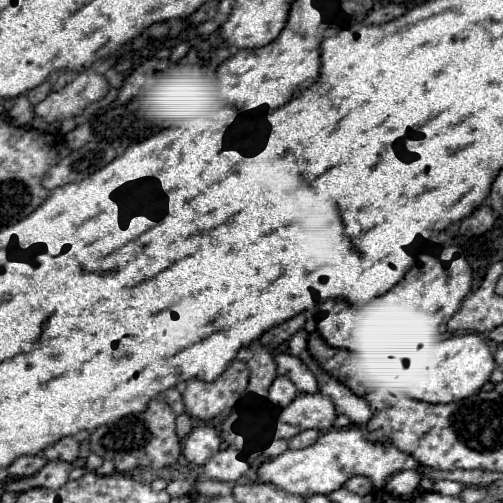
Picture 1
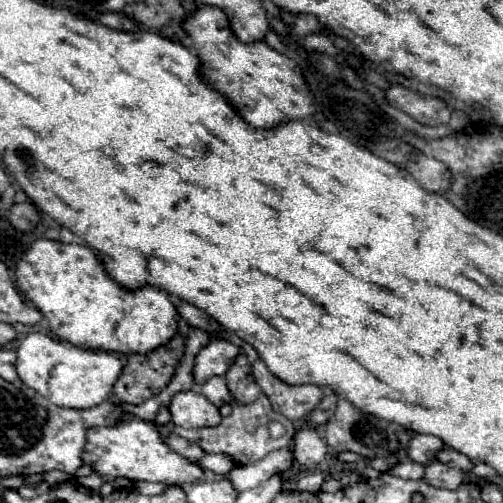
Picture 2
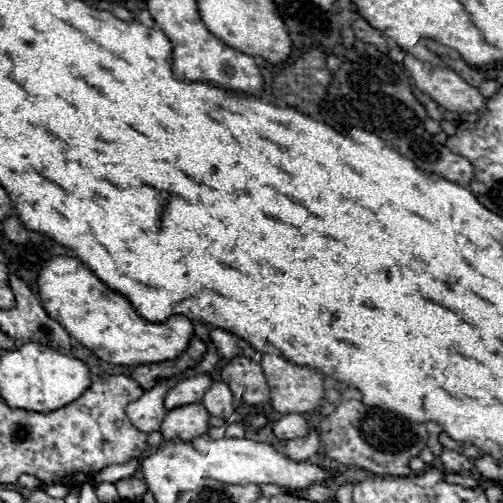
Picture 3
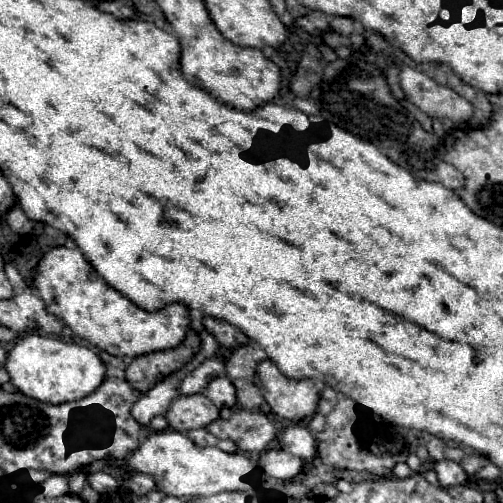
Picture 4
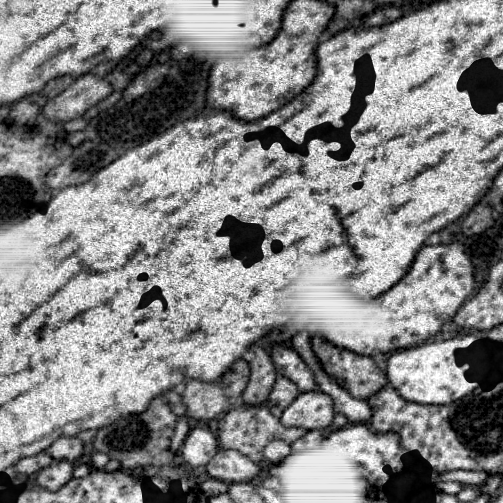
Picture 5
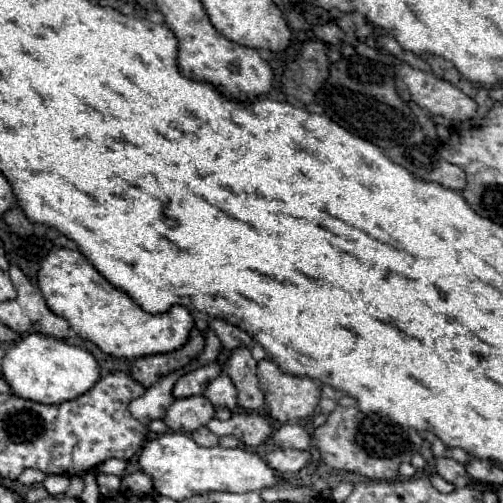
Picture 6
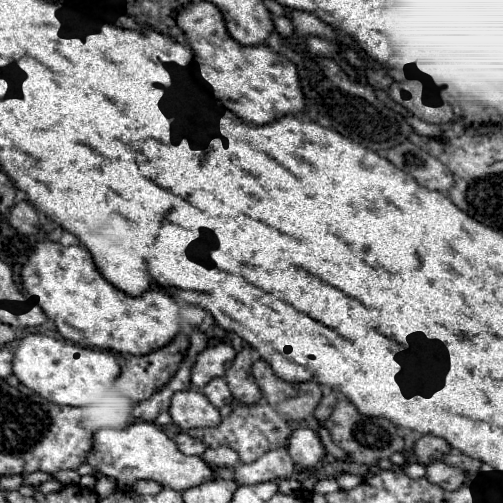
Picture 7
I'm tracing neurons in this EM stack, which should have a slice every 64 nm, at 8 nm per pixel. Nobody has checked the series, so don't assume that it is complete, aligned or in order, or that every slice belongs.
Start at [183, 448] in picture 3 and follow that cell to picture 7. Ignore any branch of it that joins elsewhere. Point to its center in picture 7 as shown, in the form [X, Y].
[142, 452]

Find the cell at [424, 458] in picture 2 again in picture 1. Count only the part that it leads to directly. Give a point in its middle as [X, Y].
[67, 450]

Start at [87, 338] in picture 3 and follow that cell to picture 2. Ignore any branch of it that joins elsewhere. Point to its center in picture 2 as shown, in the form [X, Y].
[71, 286]

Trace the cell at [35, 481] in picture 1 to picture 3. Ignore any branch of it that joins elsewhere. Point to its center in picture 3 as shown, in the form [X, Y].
[455, 462]

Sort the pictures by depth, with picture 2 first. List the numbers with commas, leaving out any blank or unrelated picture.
2, 7, 5, 1, 4, 6, 3

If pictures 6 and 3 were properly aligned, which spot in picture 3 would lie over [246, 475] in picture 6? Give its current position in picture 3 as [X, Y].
[250, 468]

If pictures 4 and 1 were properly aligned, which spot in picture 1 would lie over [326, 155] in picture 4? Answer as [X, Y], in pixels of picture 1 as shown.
[176, 155]

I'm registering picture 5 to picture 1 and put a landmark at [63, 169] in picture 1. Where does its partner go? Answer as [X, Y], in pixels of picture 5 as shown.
[63, 169]

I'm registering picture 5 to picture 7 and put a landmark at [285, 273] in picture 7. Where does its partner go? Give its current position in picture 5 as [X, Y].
[217, 273]

